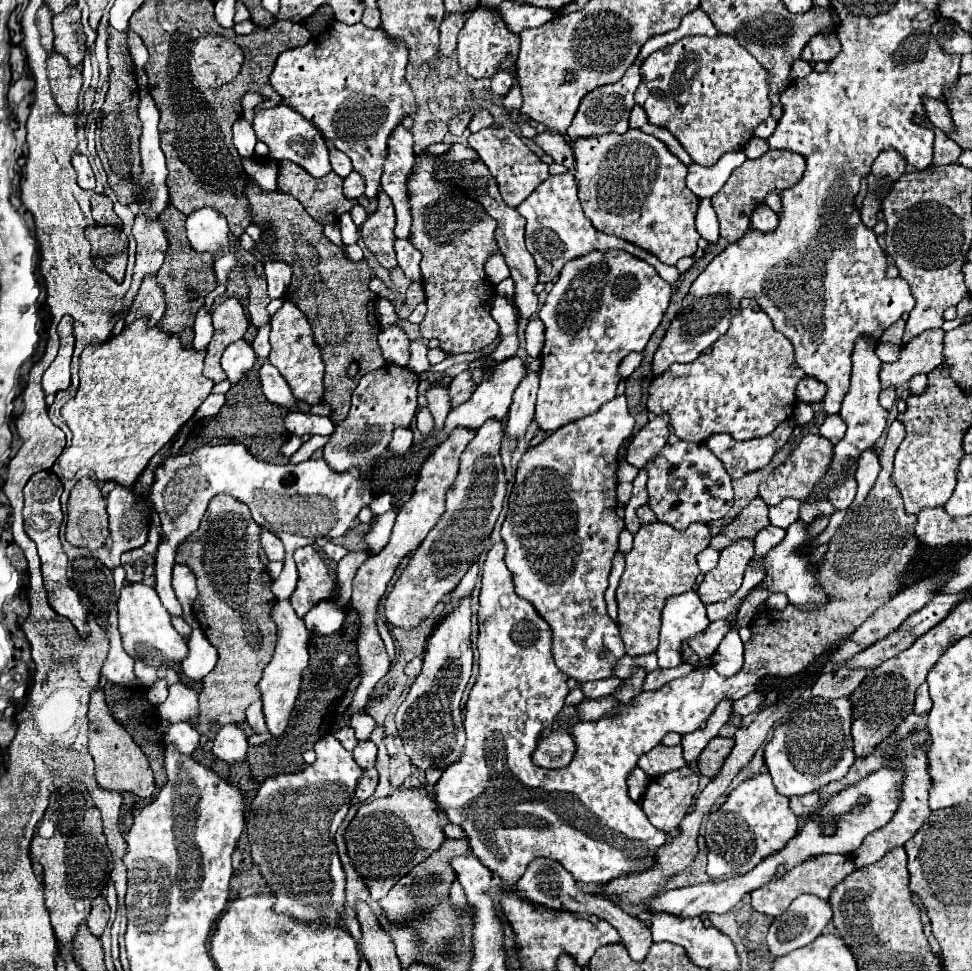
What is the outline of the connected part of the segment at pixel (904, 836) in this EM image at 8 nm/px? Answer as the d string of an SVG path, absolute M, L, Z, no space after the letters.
M918 727L916 733L912 733L906 741L900 743L900 747L898 747L894 753L890 753L888 763L894 761L894 757L896 757L896 759L902 759L904 771L906 771L904 787L902 787L902 791L904 791L902 803L900 803L896 815L892 817L892 821L890 821L886 827L882 827L882 829L878 829L878 831L874 831L872 835L868 835L868 837L864 839L864 843L852 853L854 865L856 865L858 869L868 867L868 865L880 861L888 851L892 851L892 849L904 845L904 843L928 821L928 817L930 817L930 807L928 807L928 783L930 783L930 775L928 775L928 761L926 761L926 751L928 751L926 741L928 741L928 731L926 731L926 727Z

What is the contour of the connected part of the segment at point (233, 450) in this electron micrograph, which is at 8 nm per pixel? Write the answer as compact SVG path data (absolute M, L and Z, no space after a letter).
M242 443L206 445L182 455L170 453L156 469L154 485L148 493L148 503L156 503L154 509L160 515L160 527L164 531L156 553L156 591L170 615L182 615L182 607L172 589L172 567L176 563L178 545L198 529L210 499L218 493L228 493L246 503L254 521L282 539L286 549L284 571L272 583L272 593L278 601L290 599L298 583L292 553L298 547L312 545L316 537L344 535L346 529L352 527L358 511L372 501L370 483L364 483L358 471L334 473L324 459L308 459L298 465L272 465L258 461Z

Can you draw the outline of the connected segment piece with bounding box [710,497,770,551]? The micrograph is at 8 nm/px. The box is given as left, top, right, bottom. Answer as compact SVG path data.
M756 497L748 507L744 507L744 511L738 513L736 519L732 519L726 527L722 527L722 531L716 537L712 537L710 547L722 551L724 547L742 537L754 539L756 533L768 525L770 525L768 505L760 497Z

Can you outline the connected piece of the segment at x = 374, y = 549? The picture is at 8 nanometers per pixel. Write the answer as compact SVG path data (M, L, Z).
M388 511L388 513L376 515L372 519L370 529L364 533L364 541L368 545L370 555L376 555L376 553L380 553L386 547L386 543L390 539L390 533L392 533L394 519L396 519L396 511Z

